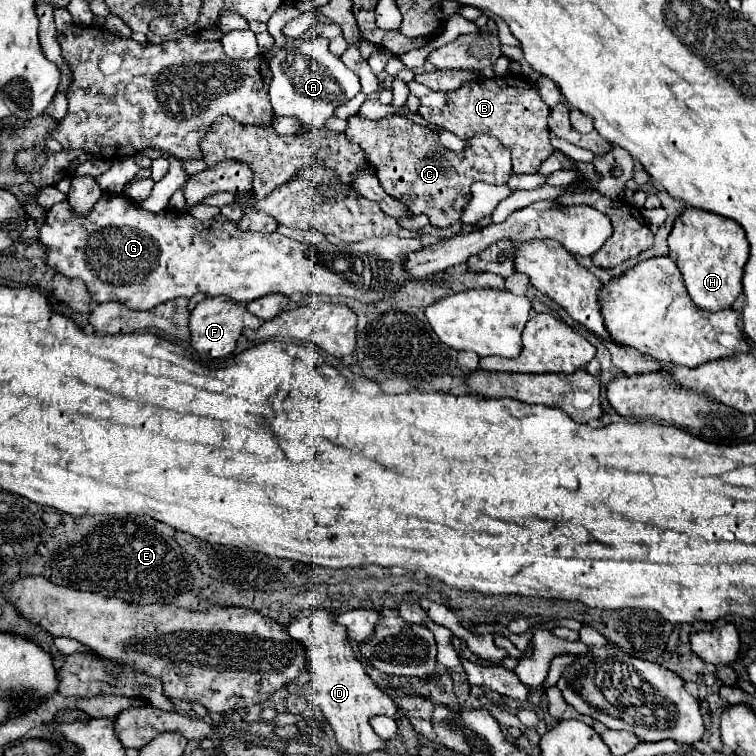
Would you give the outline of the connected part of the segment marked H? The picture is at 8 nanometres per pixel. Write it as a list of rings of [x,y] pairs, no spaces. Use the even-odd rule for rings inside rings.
[[[688,206],[674,220],[672,232],[668,236],[668,246],[672,254],[678,254],[676,264],[696,306],[712,312],[734,304],[734,300],[742,292],[742,272],[750,256],[750,244],[738,222]]]

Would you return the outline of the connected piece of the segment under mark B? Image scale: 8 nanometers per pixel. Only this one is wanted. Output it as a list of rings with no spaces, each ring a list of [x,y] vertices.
[[[520,76],[492,78],[464,84],[456,92],[448,92],[450,100],[444,108],[420,106],[418,114],[440,128],[450,130],[462,140],[470,140],[476,134],[490,134],[498,138],[506,148],[510,148],[512,171],[514,174],[535,174],[540,164],[552,154],[552,144],[548,140],[548,114],[550,108],[540,100],[540,96],[530,88],[528,80]]]

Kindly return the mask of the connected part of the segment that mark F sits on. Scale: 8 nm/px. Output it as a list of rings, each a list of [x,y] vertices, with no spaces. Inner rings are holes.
[[[206,298],[196,304],[196,308],[190,314],[190,344],[196,352],[206,354],[210,358],[224,358],[236,348],[236,340],[240,338],[244,328],[258,330],[260,318],[250,314],[244,304],[228,302],[228,298]]]

